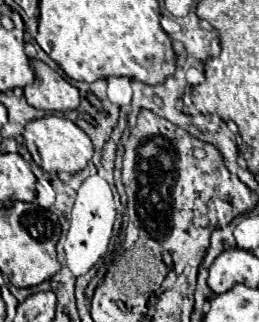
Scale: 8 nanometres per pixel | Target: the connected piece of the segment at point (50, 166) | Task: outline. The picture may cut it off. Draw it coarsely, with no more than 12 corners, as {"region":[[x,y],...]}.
{"region":[[46,115],[26,125],[24,145],[48,173],[78,173],[92,159],[90,137]]}

